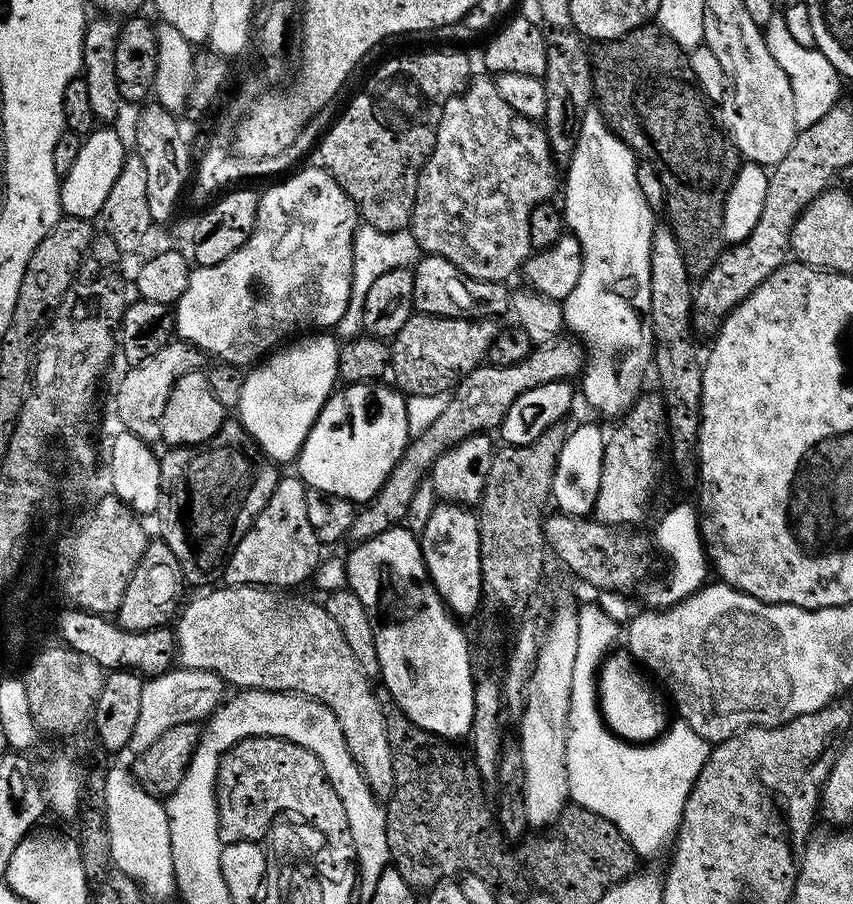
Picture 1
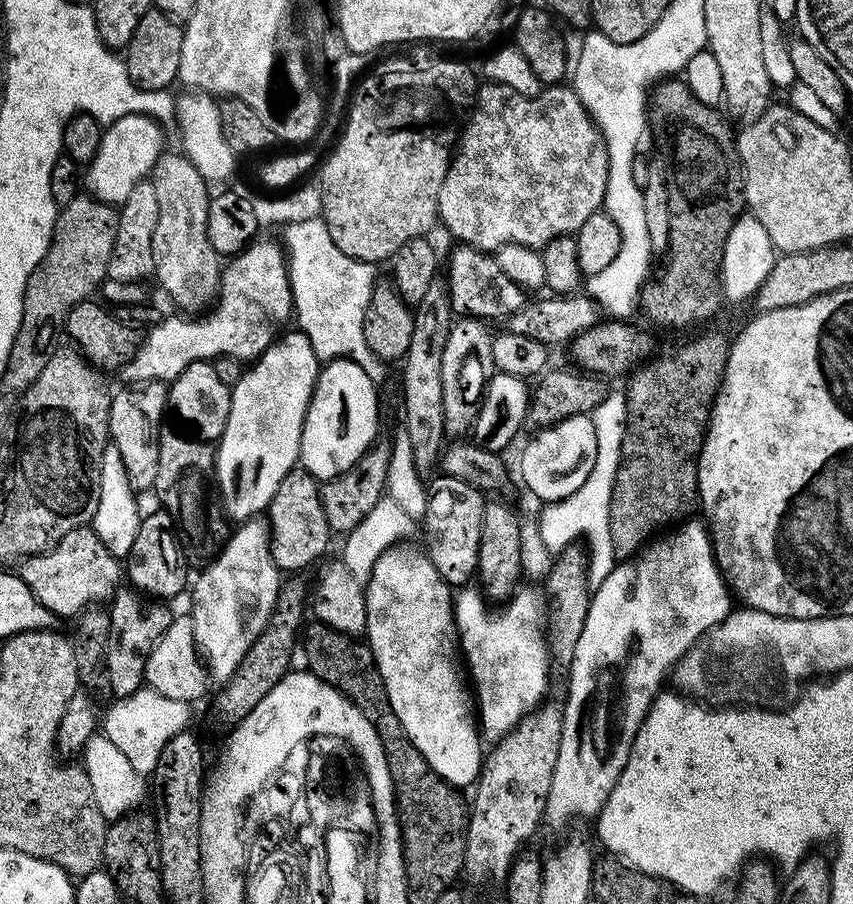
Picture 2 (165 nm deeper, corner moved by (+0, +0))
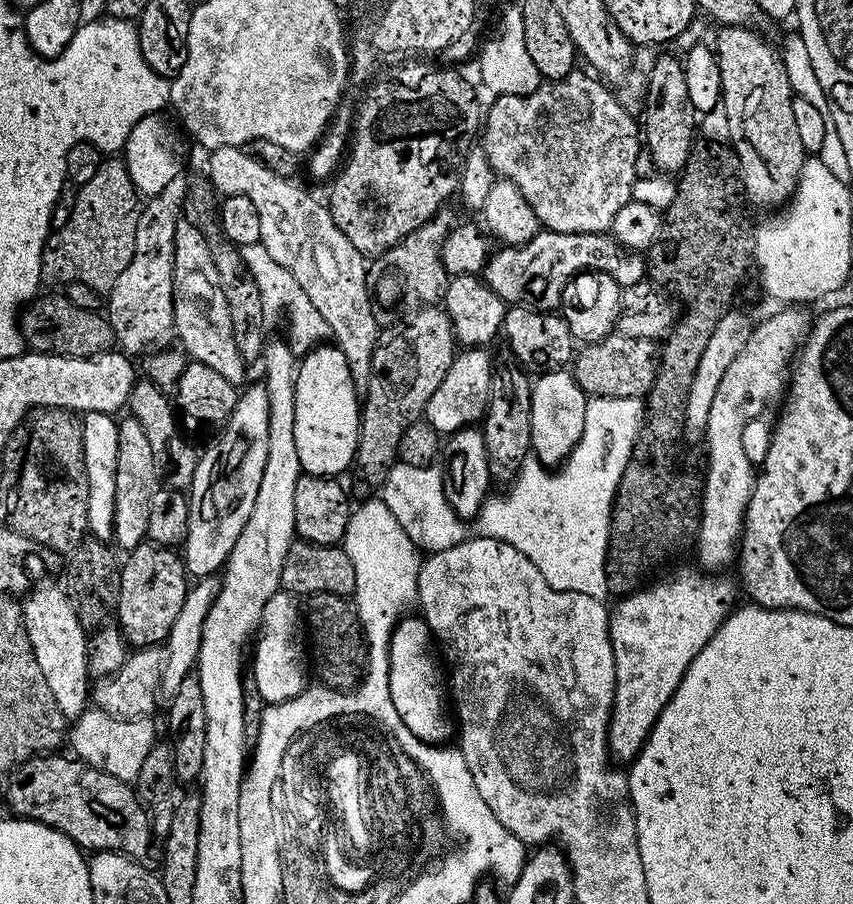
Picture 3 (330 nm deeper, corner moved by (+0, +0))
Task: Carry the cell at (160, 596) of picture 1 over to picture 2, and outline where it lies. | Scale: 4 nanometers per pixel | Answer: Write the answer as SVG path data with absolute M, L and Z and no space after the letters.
M163 510L155 511L141 519L137 538L126 557L126 580L135 591L149 598L172 602L184 587L184 591L189 587L190 576L188 580L187 564L189 561L178 539L176 523L172 521L170 514Z

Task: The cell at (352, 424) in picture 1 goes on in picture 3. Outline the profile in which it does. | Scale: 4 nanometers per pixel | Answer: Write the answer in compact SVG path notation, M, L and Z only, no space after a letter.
M335 346L324 347L314 347L296 369L294 446L298 446L298 462L307 475L336 478L341 475L339 472L351 469L356 459L362 404L346 354Z

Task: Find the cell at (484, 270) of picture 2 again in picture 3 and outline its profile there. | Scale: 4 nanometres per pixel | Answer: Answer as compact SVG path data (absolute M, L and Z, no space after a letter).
M542 230L530 242L519 246L504 246L501 252L493 251L488 263L484 265L482 279L484 283L502 298L505 305L537 310L556 310L560 307L562 290L580 272L605 272L620 284L621 289L634 286L646 276L646 260L639 251L623 248L612 235L602 232L549 232Z

